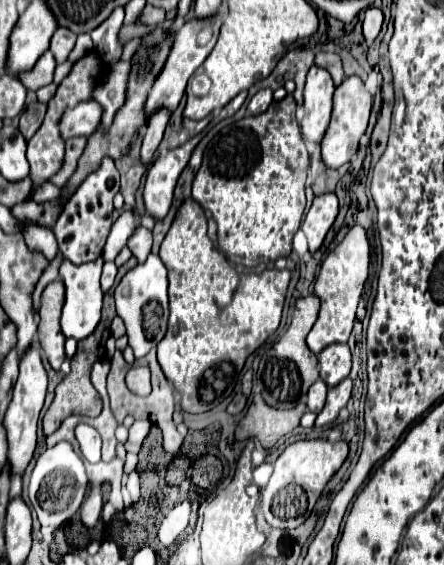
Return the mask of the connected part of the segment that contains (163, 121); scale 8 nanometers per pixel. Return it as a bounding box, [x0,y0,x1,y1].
[141,109,171,161]

